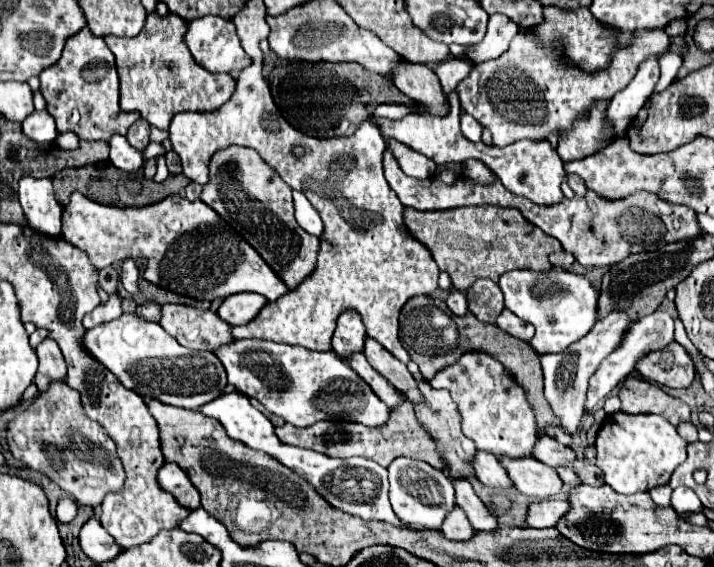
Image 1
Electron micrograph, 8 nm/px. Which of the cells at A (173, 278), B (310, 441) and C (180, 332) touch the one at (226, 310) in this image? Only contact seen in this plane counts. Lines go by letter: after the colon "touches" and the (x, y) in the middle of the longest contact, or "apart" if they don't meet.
A: touches (249, 291)
B: apart
C: touches (223, 319)

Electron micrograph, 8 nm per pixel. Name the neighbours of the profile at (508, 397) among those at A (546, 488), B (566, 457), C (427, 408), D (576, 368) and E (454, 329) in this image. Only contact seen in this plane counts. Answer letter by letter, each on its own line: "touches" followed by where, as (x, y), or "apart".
A: touches (514, 459)
B: touches (533, 446)
C: touches (458, 411)
D: apart
E: touches (507, 372)

